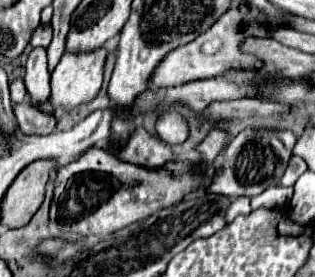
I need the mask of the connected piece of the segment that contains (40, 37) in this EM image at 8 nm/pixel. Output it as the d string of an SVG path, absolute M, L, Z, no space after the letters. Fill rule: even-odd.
M40 24L33 32L30 44L33 48L44 47L48 48L52 40L52 27L50 25Z

